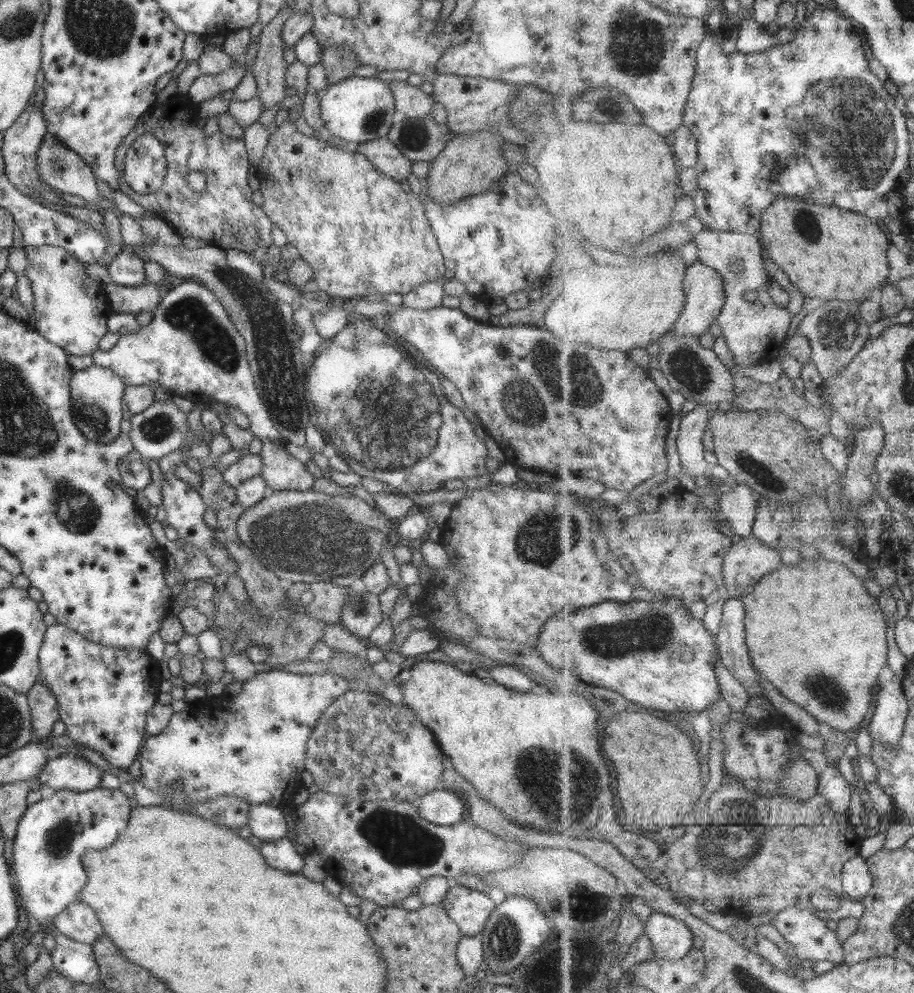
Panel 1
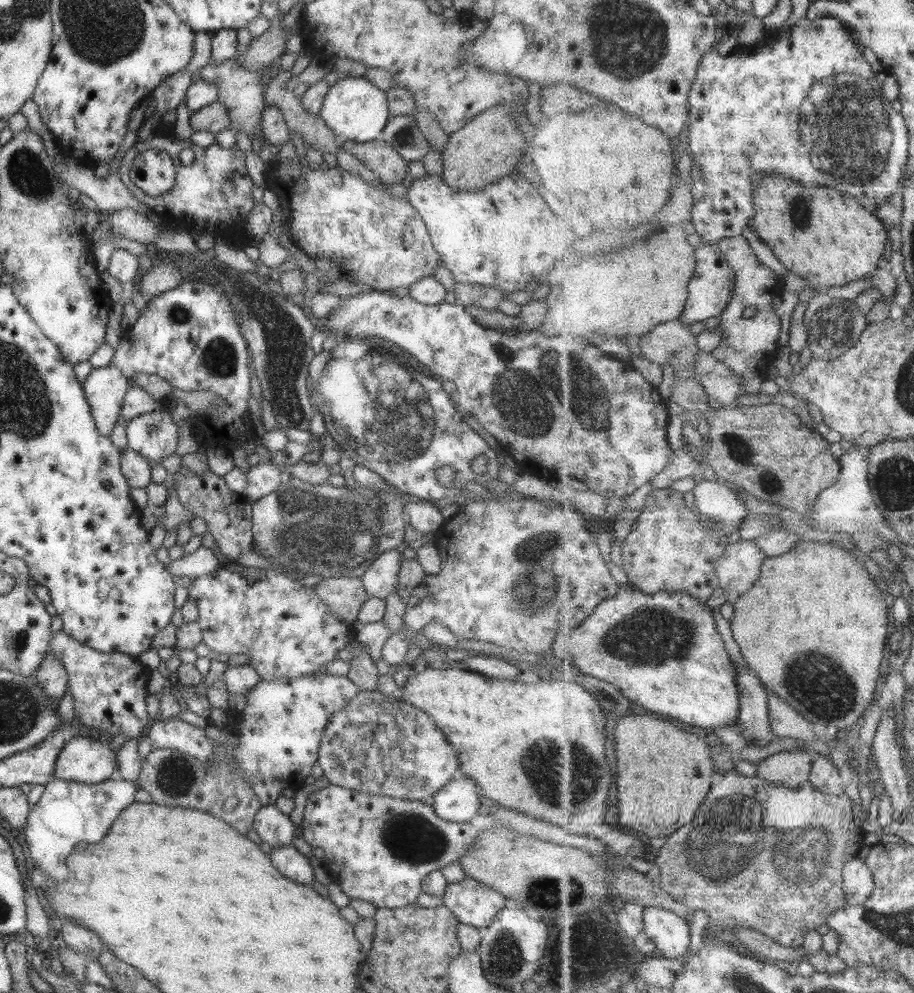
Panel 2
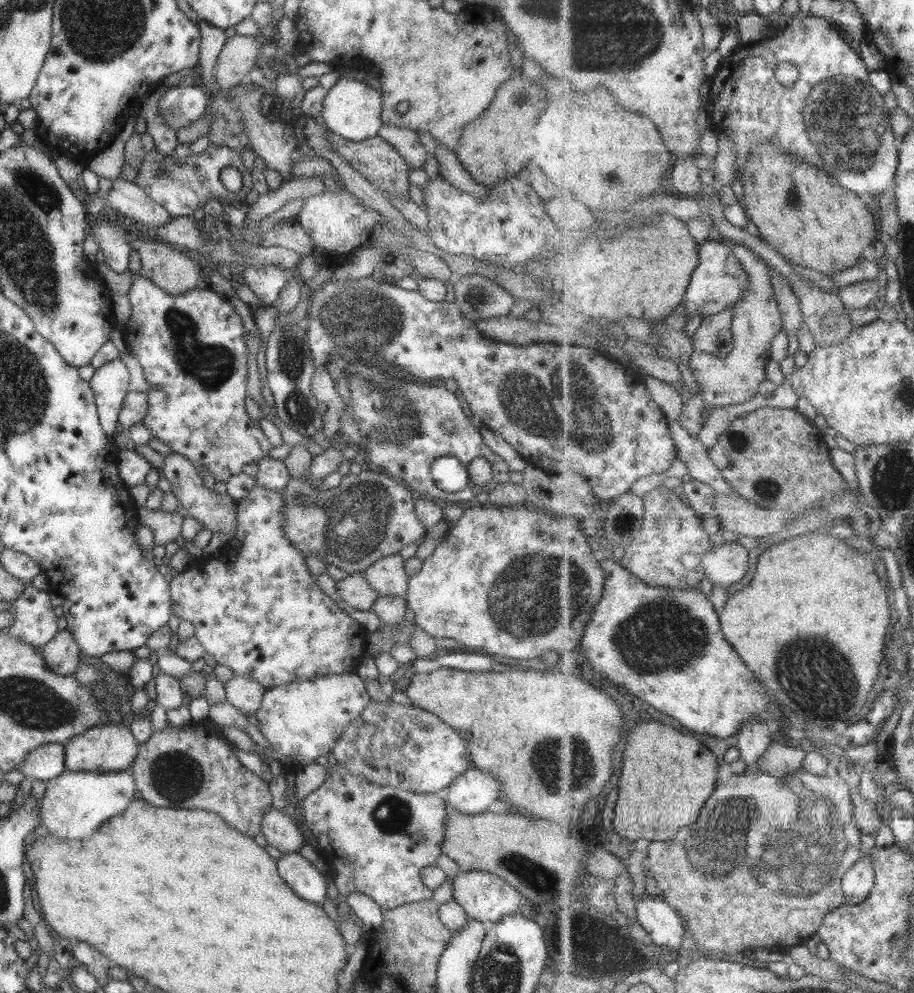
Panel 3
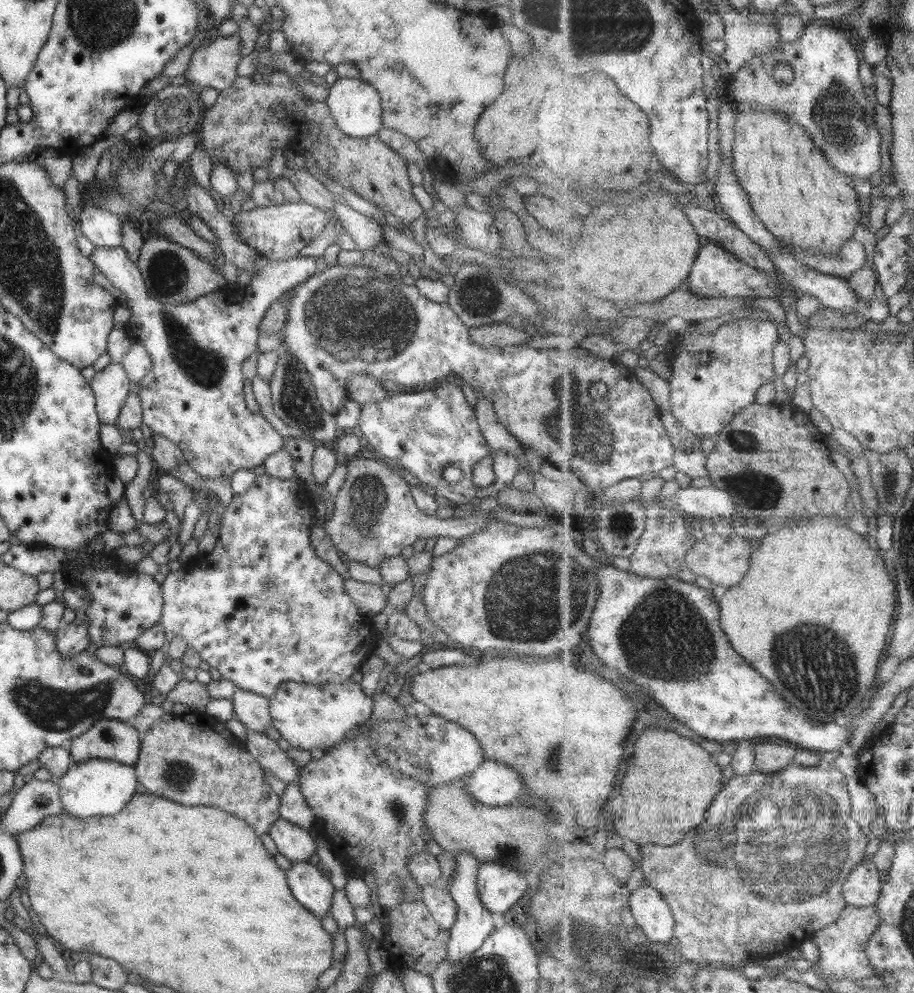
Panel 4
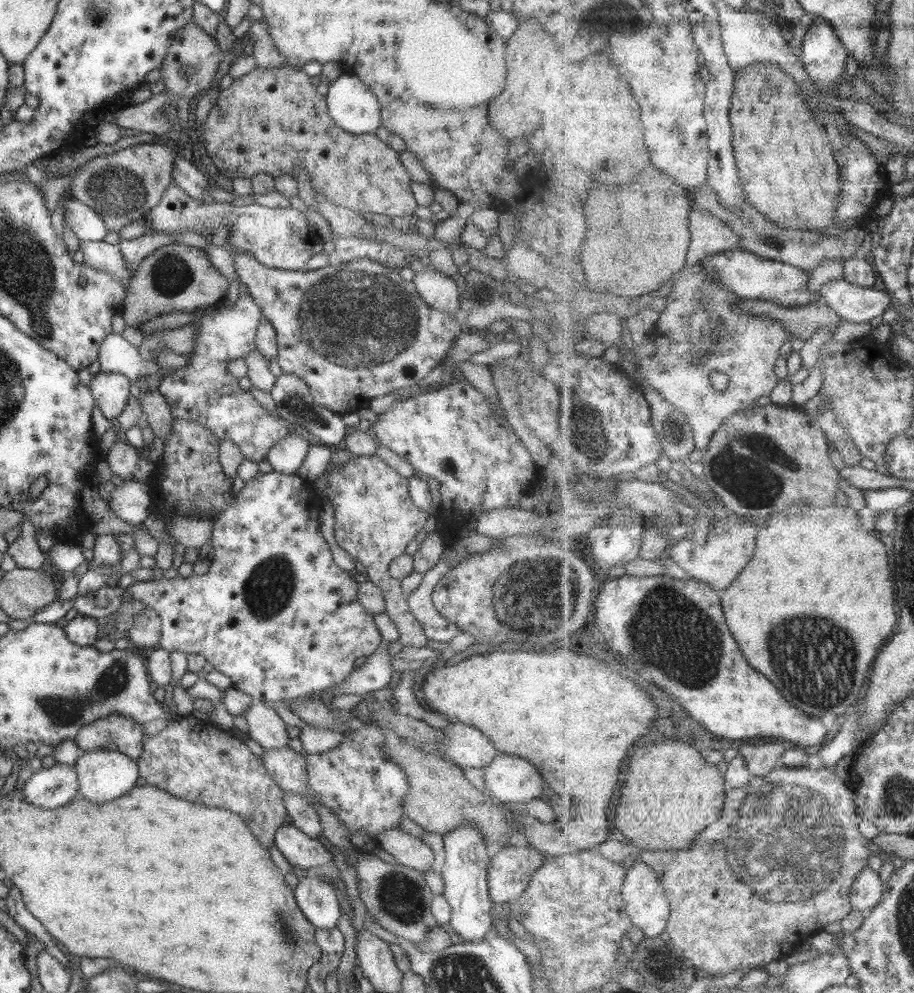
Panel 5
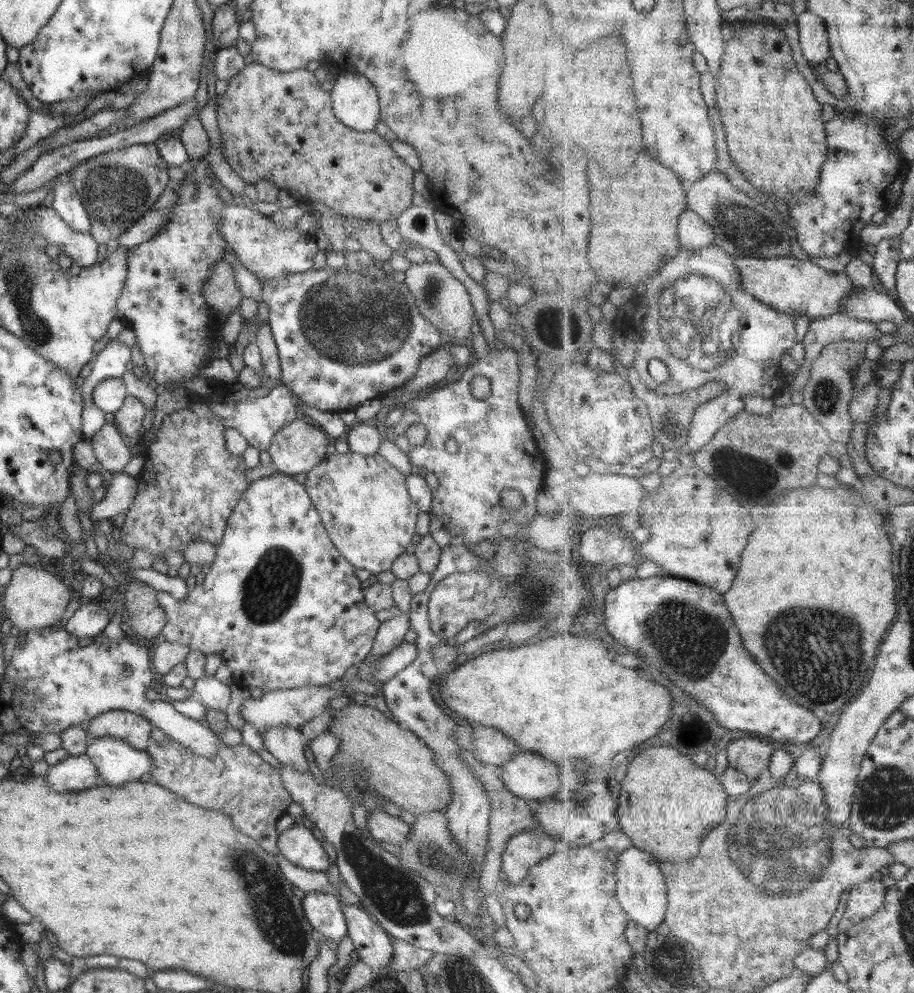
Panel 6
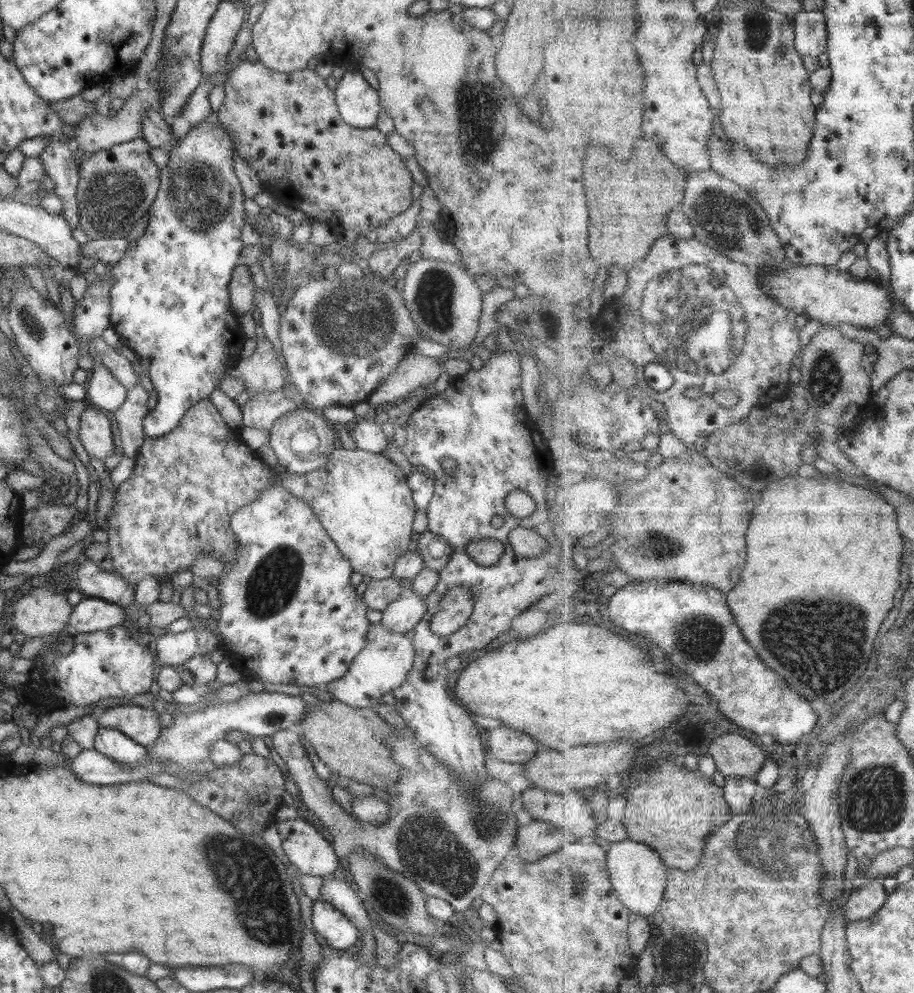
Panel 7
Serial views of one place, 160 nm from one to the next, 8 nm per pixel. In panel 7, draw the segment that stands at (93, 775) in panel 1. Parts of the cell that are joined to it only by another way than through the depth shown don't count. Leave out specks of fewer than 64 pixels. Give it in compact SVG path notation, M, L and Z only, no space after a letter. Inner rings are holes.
M139 705L109 707L97 720L101 727L122 732L143 747L149 746L160 735L158 711L150 711Z

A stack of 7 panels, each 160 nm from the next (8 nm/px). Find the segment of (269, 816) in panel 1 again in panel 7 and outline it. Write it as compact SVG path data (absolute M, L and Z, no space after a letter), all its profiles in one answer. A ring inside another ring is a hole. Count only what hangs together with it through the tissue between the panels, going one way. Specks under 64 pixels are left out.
M303 818L279 820L276 831L287 860L299 873L328 878L340 866L332 845Z

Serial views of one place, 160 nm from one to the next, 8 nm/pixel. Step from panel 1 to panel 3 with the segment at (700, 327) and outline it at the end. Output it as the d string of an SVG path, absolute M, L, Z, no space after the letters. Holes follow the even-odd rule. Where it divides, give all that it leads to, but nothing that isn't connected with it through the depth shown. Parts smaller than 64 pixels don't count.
M708 238L700 244L700 263L692 276L685 298L685 312L691 316L711 316L733 308L751 287L750 276L741 264L732 246L726 241L719 242Z

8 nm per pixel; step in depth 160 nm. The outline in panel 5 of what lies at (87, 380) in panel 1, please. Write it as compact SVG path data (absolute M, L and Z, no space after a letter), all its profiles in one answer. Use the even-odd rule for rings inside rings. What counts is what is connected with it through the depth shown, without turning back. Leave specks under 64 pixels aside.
M101 372L92 376L89 385L95 404L109 421L123 410L129 398L129 380L118 372Z

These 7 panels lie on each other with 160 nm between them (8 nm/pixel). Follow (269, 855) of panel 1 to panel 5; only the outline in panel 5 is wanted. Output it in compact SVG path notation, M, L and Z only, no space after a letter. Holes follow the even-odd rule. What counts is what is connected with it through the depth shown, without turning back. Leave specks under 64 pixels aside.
M306 876L299 879L293 896L299 910L313 928L336 928L341 914L334 889L334 885L328 879L321 881L317 877Z

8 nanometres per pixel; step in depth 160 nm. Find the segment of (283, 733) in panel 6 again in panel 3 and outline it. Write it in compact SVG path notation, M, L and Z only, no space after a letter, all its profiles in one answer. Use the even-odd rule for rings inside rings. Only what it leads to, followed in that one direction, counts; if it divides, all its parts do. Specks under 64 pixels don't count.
M233 674L224 684L225 701L242 713L254 713L259 710L264 688L246 676Z

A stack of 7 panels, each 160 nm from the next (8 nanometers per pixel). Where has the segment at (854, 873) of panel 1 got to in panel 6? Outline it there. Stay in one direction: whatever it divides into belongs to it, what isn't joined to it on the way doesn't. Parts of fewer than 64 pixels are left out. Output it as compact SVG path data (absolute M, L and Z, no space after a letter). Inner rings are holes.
M882 880L856 884L848 892L843 918L848 918L854 925L873 916L886 902L886 891Z

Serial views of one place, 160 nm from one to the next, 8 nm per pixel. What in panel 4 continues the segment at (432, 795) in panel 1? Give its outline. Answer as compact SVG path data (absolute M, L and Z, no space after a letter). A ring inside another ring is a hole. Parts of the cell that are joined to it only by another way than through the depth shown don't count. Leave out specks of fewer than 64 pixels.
M491 760L481 762L464 780L468 795L487 806L515 804L517 796L525 792L523 782L515 770Z

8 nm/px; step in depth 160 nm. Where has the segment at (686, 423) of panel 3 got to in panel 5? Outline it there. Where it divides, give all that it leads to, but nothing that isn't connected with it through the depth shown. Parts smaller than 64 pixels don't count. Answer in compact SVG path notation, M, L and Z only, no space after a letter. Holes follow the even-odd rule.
M705 263L685 266L674 279L676 283L672 292L667 295L667 306L660 314L655 331L650 331L647 335L648 340L653 339L658 344L657 352L652 357L642 358L639 369L651 387L685 414L693 427L696 448L704 453L709 448L712 436L727 419L739 411L753 407L758 398L772 394L780 381L776 373L779 352L785 342L792 341L796 336L783 323L770 316L742 311L738 305L742 298L727 290ZM715 371L729 376L731 384L727 392L717 392L711 386L709 375Z

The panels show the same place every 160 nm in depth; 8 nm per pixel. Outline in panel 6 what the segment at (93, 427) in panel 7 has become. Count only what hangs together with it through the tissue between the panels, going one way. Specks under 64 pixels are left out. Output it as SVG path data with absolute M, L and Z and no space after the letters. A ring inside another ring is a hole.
M109 421L90 438L92 452L100 466L111 474L123 472L123 466L131 457L126 442Z

